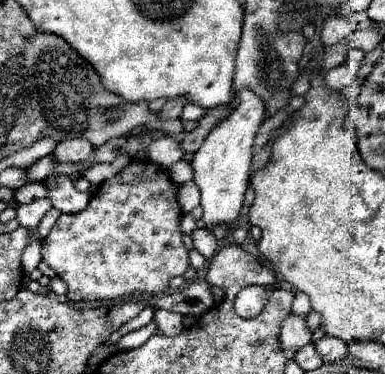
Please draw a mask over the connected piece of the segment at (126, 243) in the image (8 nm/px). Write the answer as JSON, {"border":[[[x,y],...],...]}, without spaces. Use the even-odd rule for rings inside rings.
{"border":[[[131,160],[111,180],[105,180],[93,194],[83,212],[61,214],[43,240],[43,260],[57,272],[69,286],[67,298],[71,302],[95,302],[117,300],[133,294],[159,294],[169,288],[169,280],[183,276],[189,268],[189,250],[183,244],[179,230],[181,206],[177,200],[179,186],[171,180],[167,168],[153,164],[151,160]]]}

